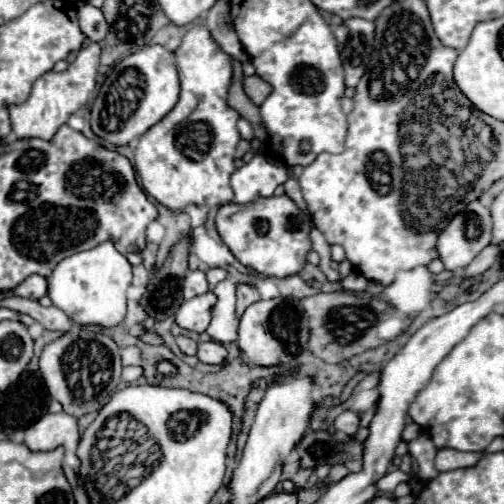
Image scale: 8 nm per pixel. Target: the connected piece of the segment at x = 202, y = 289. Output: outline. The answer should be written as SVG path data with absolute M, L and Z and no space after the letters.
M201 270L189 272L189 276L185 278L185 284L183 284L183 296L185 296L185 300L191 300L193 296L205 294L207 290L209 290L209 284L207 284L205 272L201 272Z

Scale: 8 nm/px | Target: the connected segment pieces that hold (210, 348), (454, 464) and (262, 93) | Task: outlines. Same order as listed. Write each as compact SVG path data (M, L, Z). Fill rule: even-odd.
M203 342L199 344L197 358L207 364L223 364L227 358L227 348L221 342Z
M441 448L441 450L437 450L437 456L435 456L435 468L439 472L469 468L469 466L477 464L479 458L481 458L479 452L459 452L459 450L451 450L451 448Z
M249 76L249 78L243 80L243 90L245 90L245 94L251 98L253 104L261 106L263 100L269 96L271 86L269 86L265 80L261 80L259 76Z

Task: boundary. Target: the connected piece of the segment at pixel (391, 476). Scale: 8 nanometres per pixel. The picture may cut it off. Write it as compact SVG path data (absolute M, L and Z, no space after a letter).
M397 469L388 472L377 482L377 489L381 492L392 492L396 486L402 482L408 482L410 478L414 481L418 479L417 473L413 472L411 476Z

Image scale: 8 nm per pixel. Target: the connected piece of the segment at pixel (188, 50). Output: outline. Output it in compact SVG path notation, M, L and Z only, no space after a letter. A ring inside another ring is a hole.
M191 28L183 44L175 50L177 70L181 80L181 94L173 110L139 136L135 146L135 170L141 178L143 190L173 212L185 210L187 204L221 206L233 200L229 176L235 172L235 148L241 140L237 130L239 112L227 106L227 90L231 80L231 58L215 44L207 28Z

